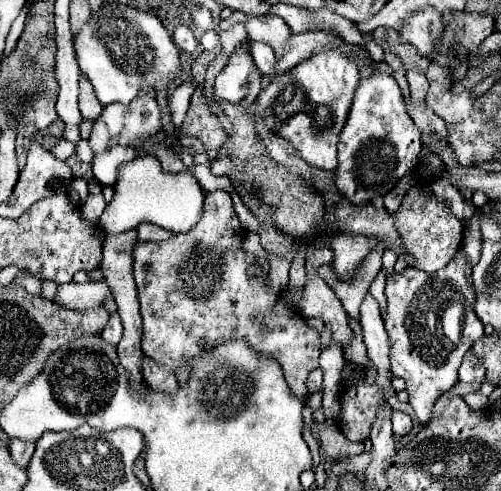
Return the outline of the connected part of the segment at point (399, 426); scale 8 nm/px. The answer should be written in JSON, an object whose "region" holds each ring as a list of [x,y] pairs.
{"region":[[[393,411],[391,423],[393,423],[393,433],[395,433],[395,437],[405,437],[405,435],[409,435],[409,431],[411,431],[411,427],[413,427],[411,417],[409,417],[405,411]]]}

